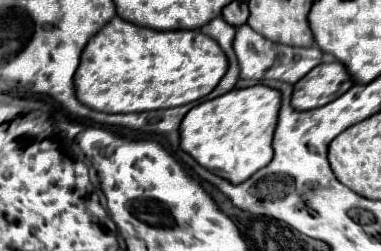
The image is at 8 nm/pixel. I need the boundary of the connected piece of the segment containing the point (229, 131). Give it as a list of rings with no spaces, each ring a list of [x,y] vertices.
[[[254,85],[246,89],[232,89],[212,101],[194,105],[180,123],[180,149],[196,159],[202,167],[210,169],[214,175],[230,181],[242,183],[258,169],[272,161],[272,135],[276,129],[276,119],[280,111],[280,93],[266,85]]]

